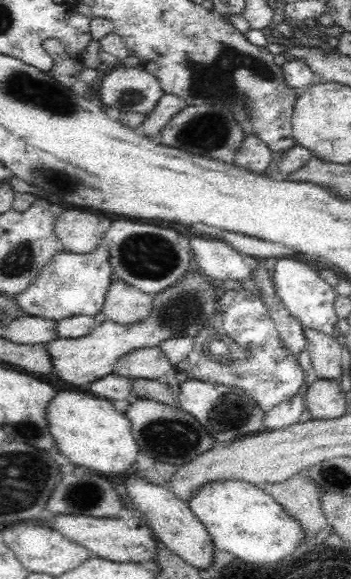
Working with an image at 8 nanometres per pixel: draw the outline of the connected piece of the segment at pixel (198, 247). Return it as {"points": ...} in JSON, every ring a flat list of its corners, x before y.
{"points":[[192,239,192,252,195,253,195,260,199,265,200,271,208,275,211,279,216,281,253,281,255,275,253,271,258,266,256,259,252,256,244,256,238,250,235,250,228,243,222,241,214,241,214,239]]}

